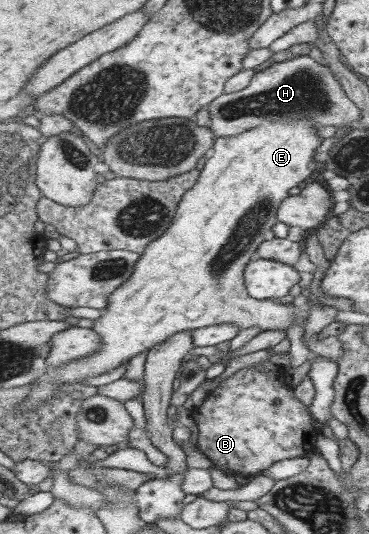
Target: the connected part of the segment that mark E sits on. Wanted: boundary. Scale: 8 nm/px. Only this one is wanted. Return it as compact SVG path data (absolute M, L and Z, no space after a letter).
M301 119L301 121L291 121L291 123L285 122L268 122L258 128L253 129L253 131L244 132L239 134L237 137L229 136L219 136L215 139L215 146L210 153L209 159L202 170L202 175L200 176L199 183L193 190L187 192L187 195L184 197L184 200L180 204L179 214L176 216L174 223L170 226L170 230L166 232L165 235L161 236L155 240L154 243L149 244L148 249L145 251L145 254L142 254L141 260L138 262L138 267L135 269L134 275L117 291L114 292L113 298L110 300L110 306L105 308L103 311L103 316L99 317L95 321L94 330L99 332L102 338L103 348L100 351L97 351L91 356L70 362L67 366L61 365L60 367L51 367L49 368L49 374L45 377L41 377L34 382L36 386L31 392L30 395L20 404L22 410L26 412L34 412L38 410L48 400L54 400L54 396L62 390L64 384L77 384L86 380L86 378L91 378L92 376L101 376L106 372L114 371L116 368L119 368L122 364L127 363L133 358L137 358L139 354L143 352L149 352L153 348L158 347L161 343L166 343L167 340L171 339L173 336L179 335L181 332L186 331L195 331L199 328L211 327L214 325L235 324L241 329L247 330L248 328L260 327L261 331L287 331L291 328L296 322L300 323L301 326L306 328L305 323L308 321L310 314L312 313L308 306L297 307L295 304L291 303L290 305L285 305L279 300L261 300L251 296L248 286L246 285L246 268L249 266L249 263L253 258L253 254L258 252L260 246L265 243L265 234L274 230L275 226L280 223L279 220L279 211L282 207L282 204L285 203L289 197L289 192L293 188L298 187L299 184L310 183L311 176L313 176L314 164L317 161L315 154L317 154L317 148L323 144L323 139L319 137L318 127L323 127L317 125L315 119Z

